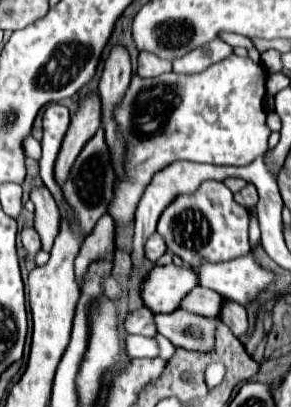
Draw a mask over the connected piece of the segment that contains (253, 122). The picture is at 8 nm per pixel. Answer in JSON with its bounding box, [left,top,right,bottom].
[109,57,269,223]

